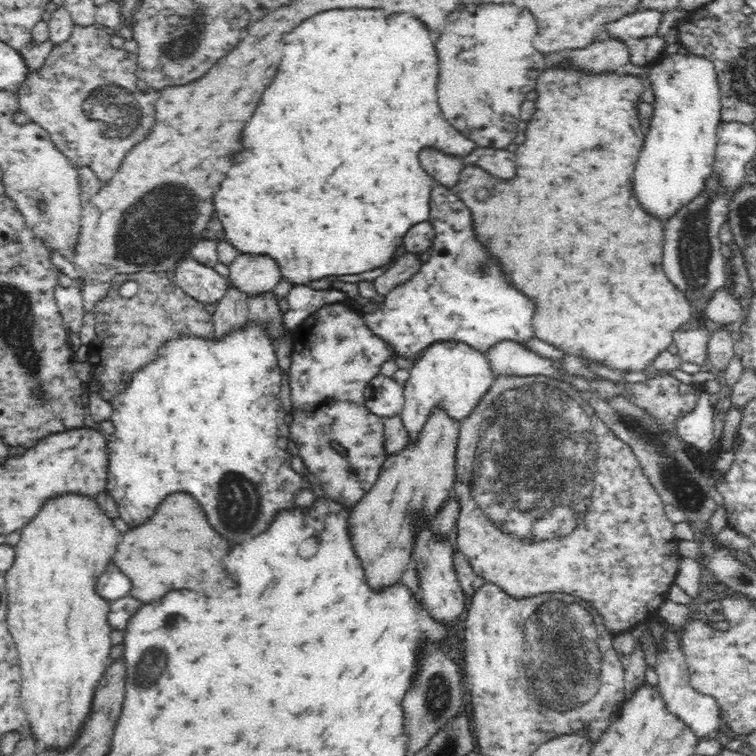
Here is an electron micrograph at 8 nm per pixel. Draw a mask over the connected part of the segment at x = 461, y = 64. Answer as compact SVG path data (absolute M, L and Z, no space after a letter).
M516 4L458 6L436 40L440 78L438 102L444 118L480 147L502 149L518 134L520 104L546 69L546 55L534 47L538 22Z

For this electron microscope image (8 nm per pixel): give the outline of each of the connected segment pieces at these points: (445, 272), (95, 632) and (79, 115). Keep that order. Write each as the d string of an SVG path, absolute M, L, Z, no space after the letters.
M437 183L431 190L429 199L428 221L436 231L430 258L417 274L388 292L378 308L371 313L362 312L366 325L394 349L395 357L407 358L413 362L426 347L438 341L464 342L484 354L491 346L503 340L530 342L535 337L532 322L536 306L528 296L512 288L512 282L504 276L500 262L494 260L486 246L478 242L468 206L454 189Z
M62 494L50 498L42 504L41 512L28 523L26 523L20 530L20 540L14 550L16 551L16 558L14 564L4 573L7 595L8 595L8 610L6 622L8 630L19 654L19 665L21 670L21 701L25 714L30 722L30 729L32 737L36 740L39 748L70 748L79 738L80 730L88 721L89 715L92 711L92 698L94 698L94 691L97 689L98 682L104 676L105 670L113 662L110 659L110 648L112 642L110 641L110 632L112 627L108 623L108 614L110 612L109 601L102 598L96 593L96 583L98 577L107 569L107 566L112 562L114 553L116 552L121 533L114 527L112 518L106 517L102 513L101 508L94 500L94 496L84 496L83 494Z
M75 24L72 35L66 42L62 42L59 45L55 45L52 48L52 52L48 55L48 58L44 60L44 64L27 76L26 80L22 82L20 88L16 92L18 95L18 102L22 111L26 112L29 116L29 120L40 125L46 132L50 133L54 145L68 157L68 161L74 165L74 167L80 169L81 166L86 166L94 172L100 180L110 180L116 170L120 168L120 138L108 138L104 136L104 122L96 122L96 120L90 120L84 110L82 110L82 104L84 100L90 96L92 90L100 88L100 86L124 86L124 88L136 88L142 86L142 90L138 90L138 104L140 106L150 107L155 105L155 101L158 99L157 90L148 86L144 80L140 80L136 74L130 74L130 72L136 72L137 66L137 53L135 49L124 48L116 49L110 45L111 36L108 32L97 28L96 24L92 26L80 26Z

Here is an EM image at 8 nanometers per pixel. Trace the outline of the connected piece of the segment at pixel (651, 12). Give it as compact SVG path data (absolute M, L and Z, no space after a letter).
M644 9L632 12L632 14L628 14L620 20L606 26L607 33L612 35L609 39L620 39L626 43L632 43L636 39L656 35L658 26L660 26L660 22L662 22L662 14L662 11L654 9Z

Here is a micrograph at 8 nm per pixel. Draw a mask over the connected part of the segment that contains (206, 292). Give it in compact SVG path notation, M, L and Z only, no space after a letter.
M189 256L174 269L174 272L175 283L185 294L204 305L218 303L226 294L229 284L227 278Z

